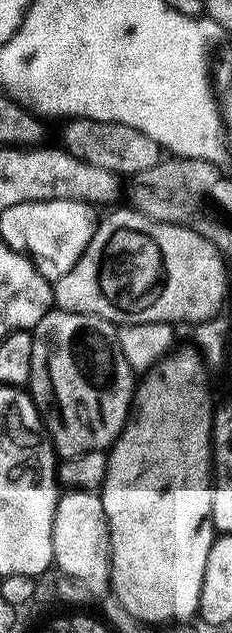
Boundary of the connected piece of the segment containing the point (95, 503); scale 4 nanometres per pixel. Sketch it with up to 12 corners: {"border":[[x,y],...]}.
{"border":[[89,490],[55,505],[53,562],[91,594],[111,584],[111,529]]}

